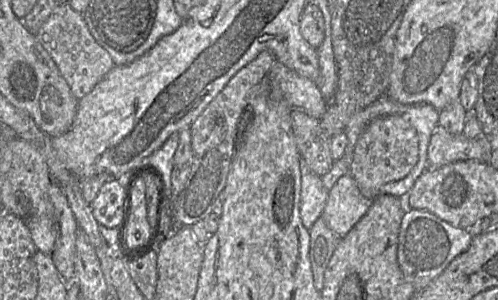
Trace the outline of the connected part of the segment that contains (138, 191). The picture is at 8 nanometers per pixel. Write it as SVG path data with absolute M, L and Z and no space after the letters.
M138 179L131 191L131 212L126 228L126 242L132 248L145 245L152 235L152 222L147 212L146 185Z

